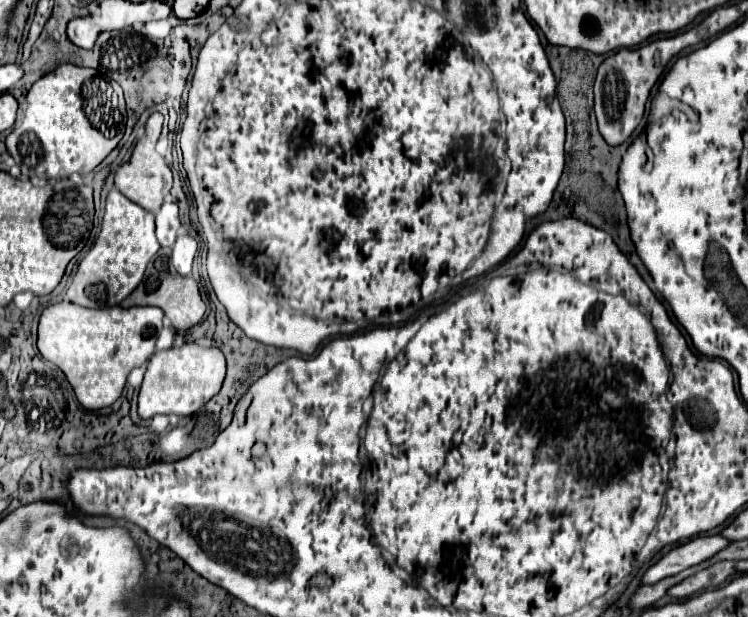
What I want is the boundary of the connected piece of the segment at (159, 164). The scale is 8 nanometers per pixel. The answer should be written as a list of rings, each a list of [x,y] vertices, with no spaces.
[[[159,112],[151,114],[147,120],[147,128],[145,134],[141,136],[141,140],[135,144],[135,150],[131,154],[131,160],[127,164],[123,164],[117,172],[115,172],[115,188],[125,194],[131,202],[139,204],[141,208],[157,214],[163,198],[169,194],[171,186],[173,186],[173,174],[171,168],[167,166],[167,162],[163,160],[163,156],[155,150],[155,142],[161,134],[161,124],[163,124],[163,116]]]

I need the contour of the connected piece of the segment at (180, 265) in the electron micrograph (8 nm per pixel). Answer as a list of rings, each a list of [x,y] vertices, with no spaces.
[[[179,236],[173,246],[173,266],[181,276],[191,274],[195,254],[197,254],[197,240],[193,236]]]

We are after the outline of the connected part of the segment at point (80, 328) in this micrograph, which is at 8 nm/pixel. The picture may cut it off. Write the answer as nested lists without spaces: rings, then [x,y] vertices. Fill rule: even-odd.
[[[59,302],[45,308],[39,318],[37,348],[43,358],[63,370],[79,404],[87,410],[99,410],[111,406],[121,396],[129,372],[153,356],[161,320],[163,310],[155,306],[89,310],[71,302]]]

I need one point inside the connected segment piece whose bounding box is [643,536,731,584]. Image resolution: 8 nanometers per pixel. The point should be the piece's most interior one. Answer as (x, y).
(701, 548)

